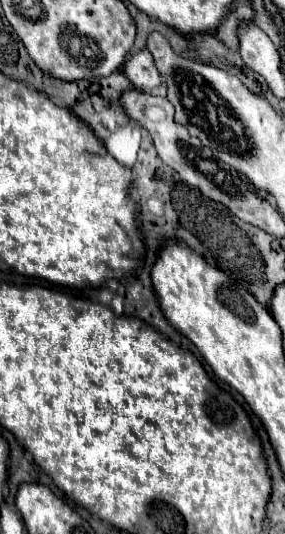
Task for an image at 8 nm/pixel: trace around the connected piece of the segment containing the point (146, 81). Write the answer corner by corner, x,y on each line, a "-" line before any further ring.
147,49
129,57
123,65
123,73
135,85
135,89
139,89
143,93
151,93
161,83
161,75
157,73
153,55

